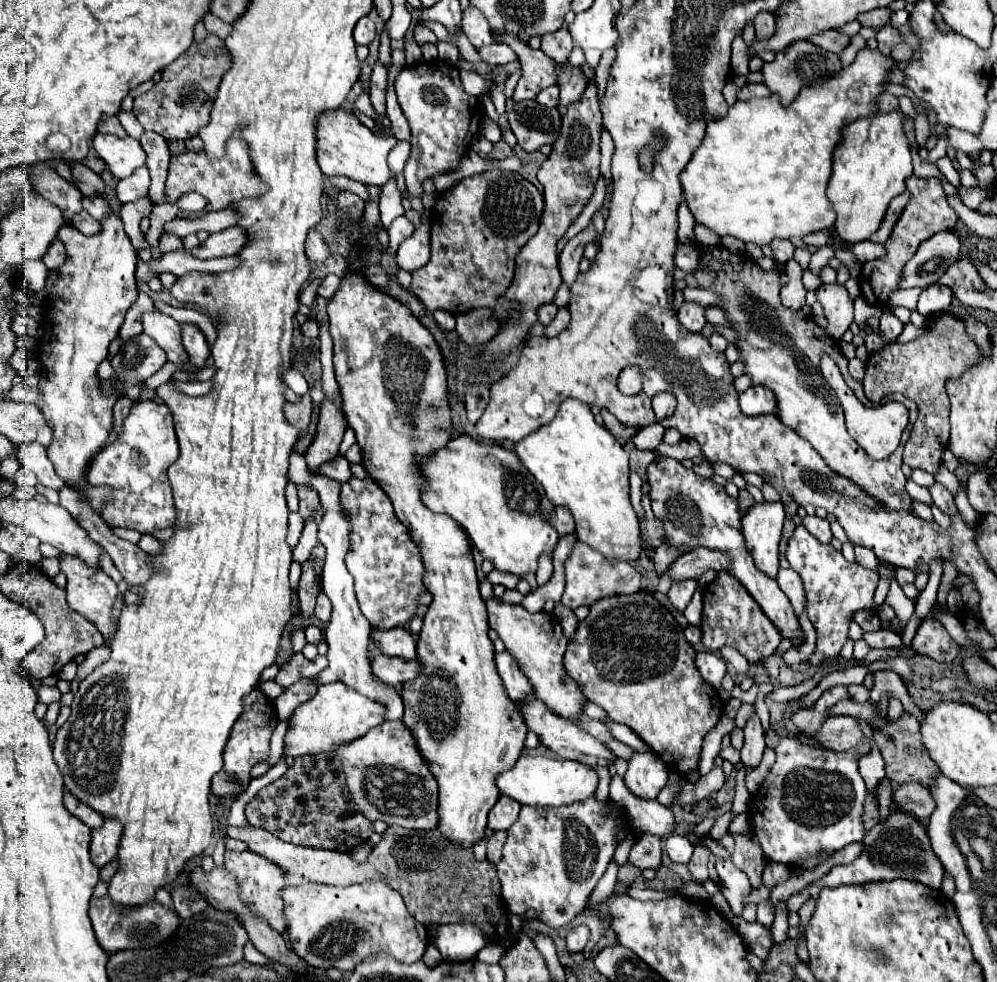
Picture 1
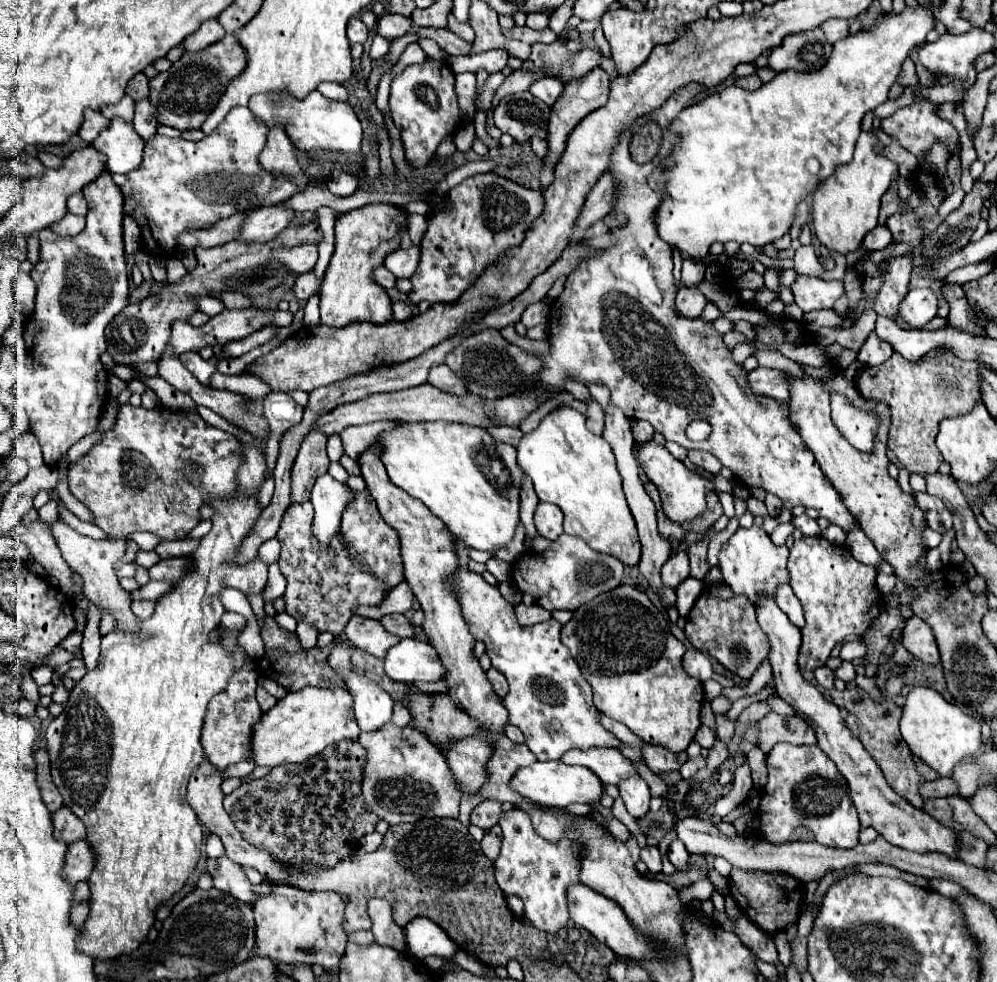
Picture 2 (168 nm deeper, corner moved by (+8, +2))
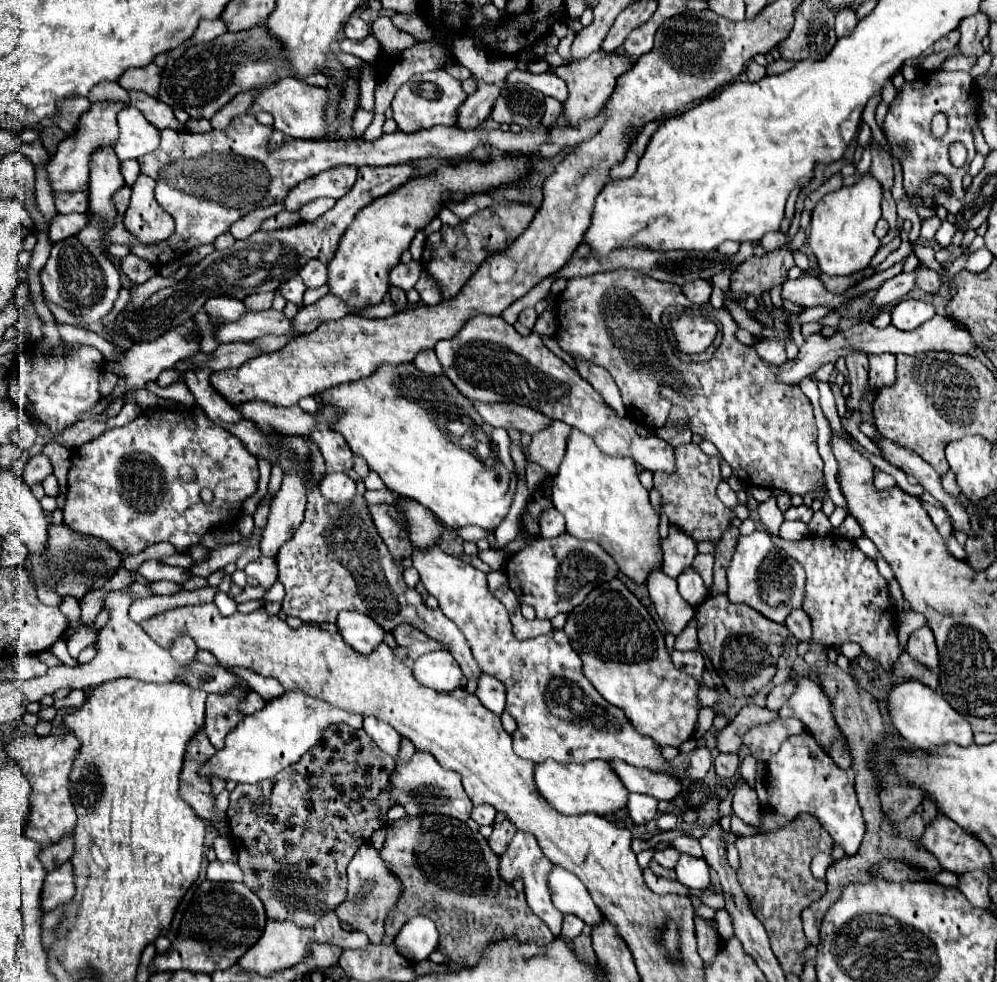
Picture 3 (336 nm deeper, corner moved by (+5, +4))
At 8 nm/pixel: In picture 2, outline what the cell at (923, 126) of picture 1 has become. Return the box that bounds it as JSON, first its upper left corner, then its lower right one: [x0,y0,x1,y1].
[897,59,919,87]

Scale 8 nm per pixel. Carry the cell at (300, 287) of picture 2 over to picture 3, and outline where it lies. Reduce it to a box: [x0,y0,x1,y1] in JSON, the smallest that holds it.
[280,277,306,309]

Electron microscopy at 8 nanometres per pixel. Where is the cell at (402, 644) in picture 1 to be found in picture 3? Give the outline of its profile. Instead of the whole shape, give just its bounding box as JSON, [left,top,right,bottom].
[336,611,384,653]

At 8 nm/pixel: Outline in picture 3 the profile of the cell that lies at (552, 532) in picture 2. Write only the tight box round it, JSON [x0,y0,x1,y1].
[540,507,566,537]

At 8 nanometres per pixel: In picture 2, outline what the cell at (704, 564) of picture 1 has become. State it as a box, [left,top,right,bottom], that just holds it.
[719,525,789,603]

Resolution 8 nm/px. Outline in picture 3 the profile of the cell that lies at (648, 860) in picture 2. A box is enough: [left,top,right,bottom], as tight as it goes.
[654,847,682,869]

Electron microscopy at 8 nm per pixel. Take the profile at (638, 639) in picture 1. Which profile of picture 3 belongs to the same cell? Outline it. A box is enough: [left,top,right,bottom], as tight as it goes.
[564,579,700,747]

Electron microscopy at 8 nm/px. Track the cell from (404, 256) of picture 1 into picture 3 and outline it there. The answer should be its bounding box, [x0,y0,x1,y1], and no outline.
[390,261,422,291]

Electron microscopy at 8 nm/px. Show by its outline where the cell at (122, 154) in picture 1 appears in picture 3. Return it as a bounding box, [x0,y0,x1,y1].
[116,107,160,161]

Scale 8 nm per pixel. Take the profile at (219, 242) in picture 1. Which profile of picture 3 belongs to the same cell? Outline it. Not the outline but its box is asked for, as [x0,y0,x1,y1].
[284,167,356,211]

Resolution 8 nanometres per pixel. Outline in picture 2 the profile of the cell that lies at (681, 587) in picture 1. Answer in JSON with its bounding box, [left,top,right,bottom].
[661,551,689,589]

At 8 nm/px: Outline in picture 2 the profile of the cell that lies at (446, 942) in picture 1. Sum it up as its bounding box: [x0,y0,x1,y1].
[405,917,459,961]

